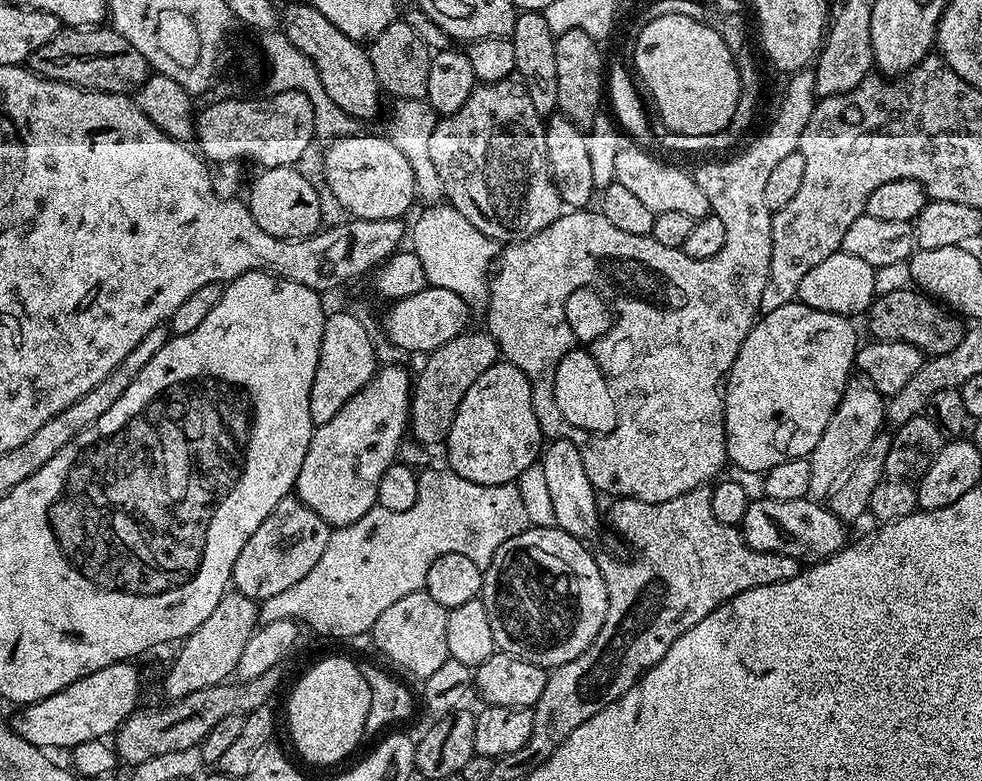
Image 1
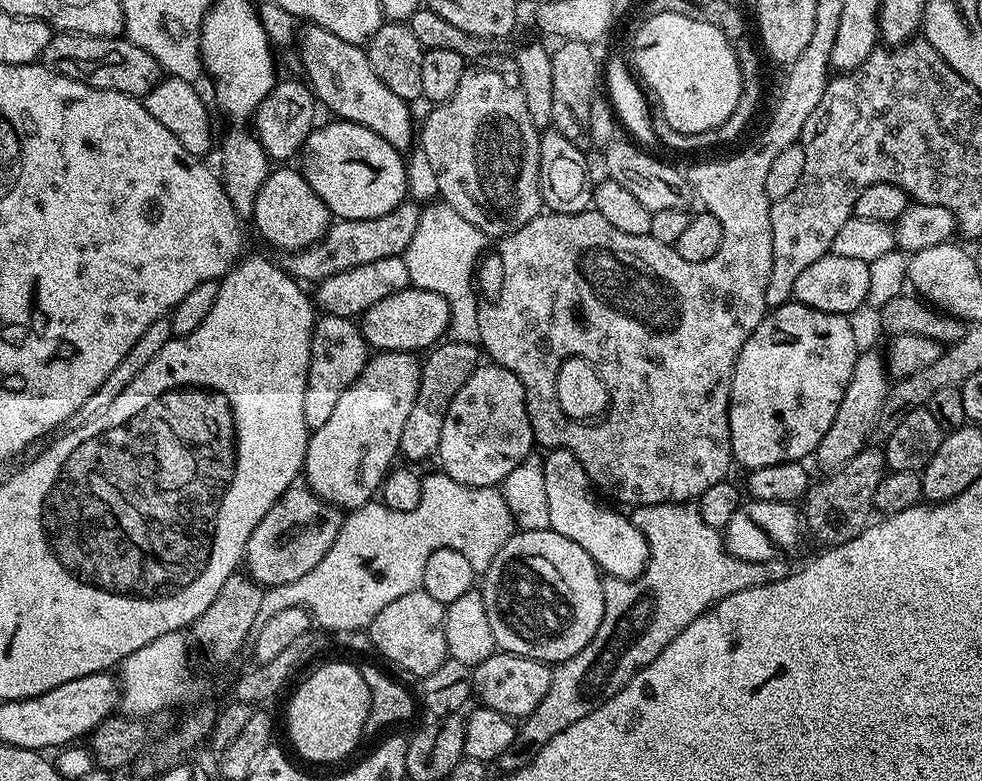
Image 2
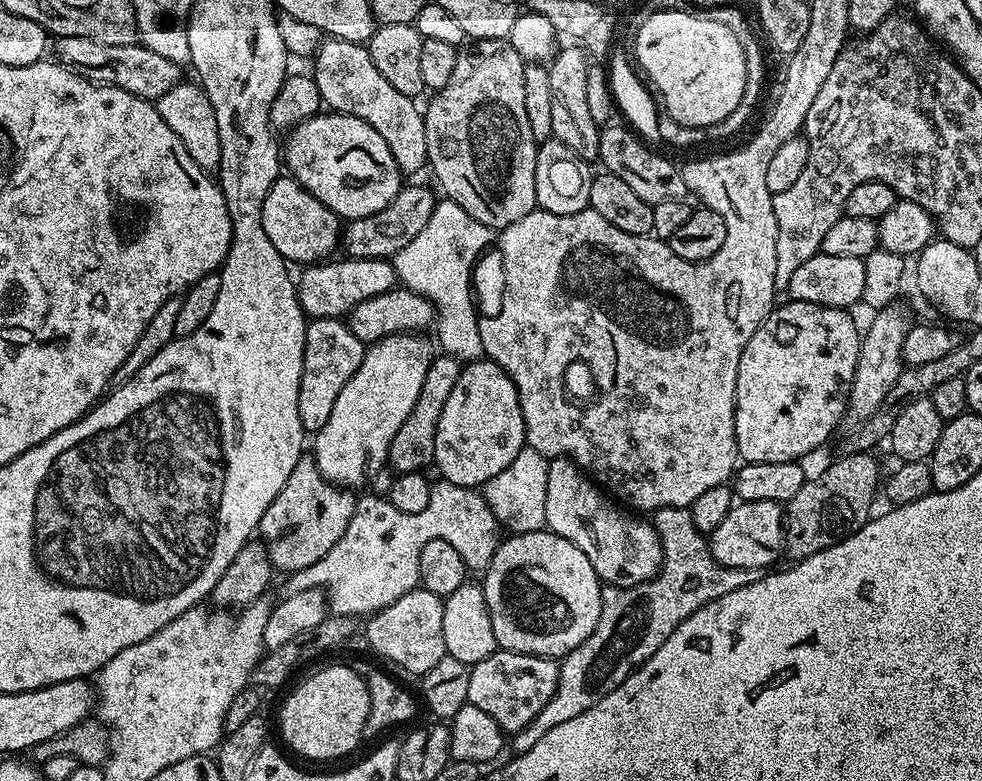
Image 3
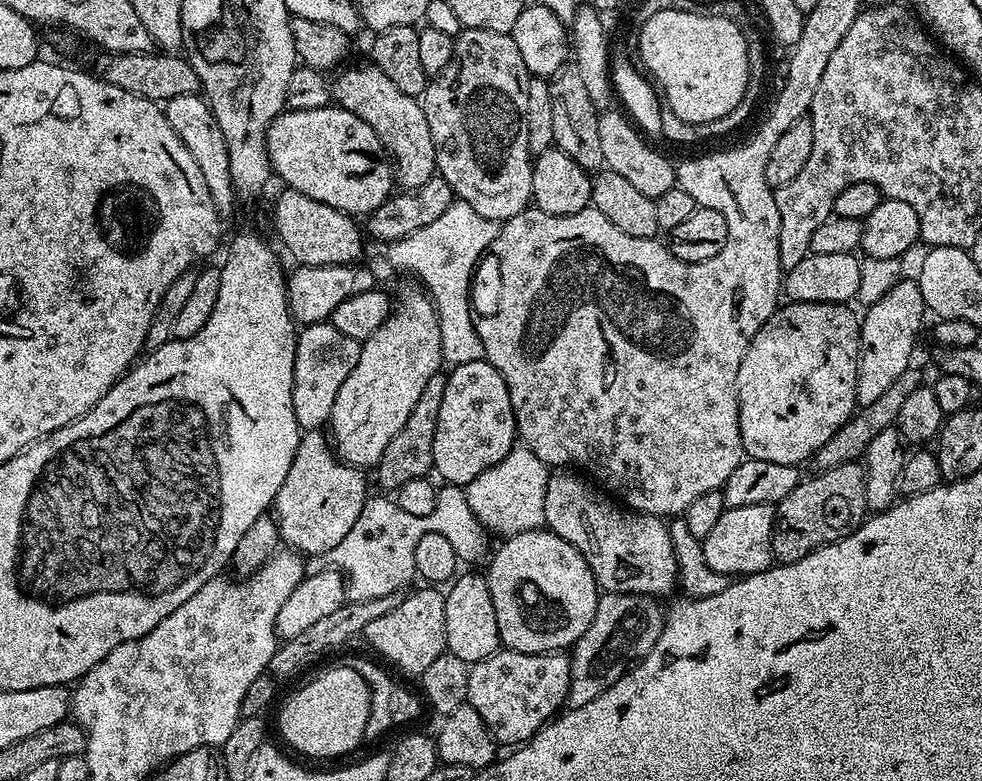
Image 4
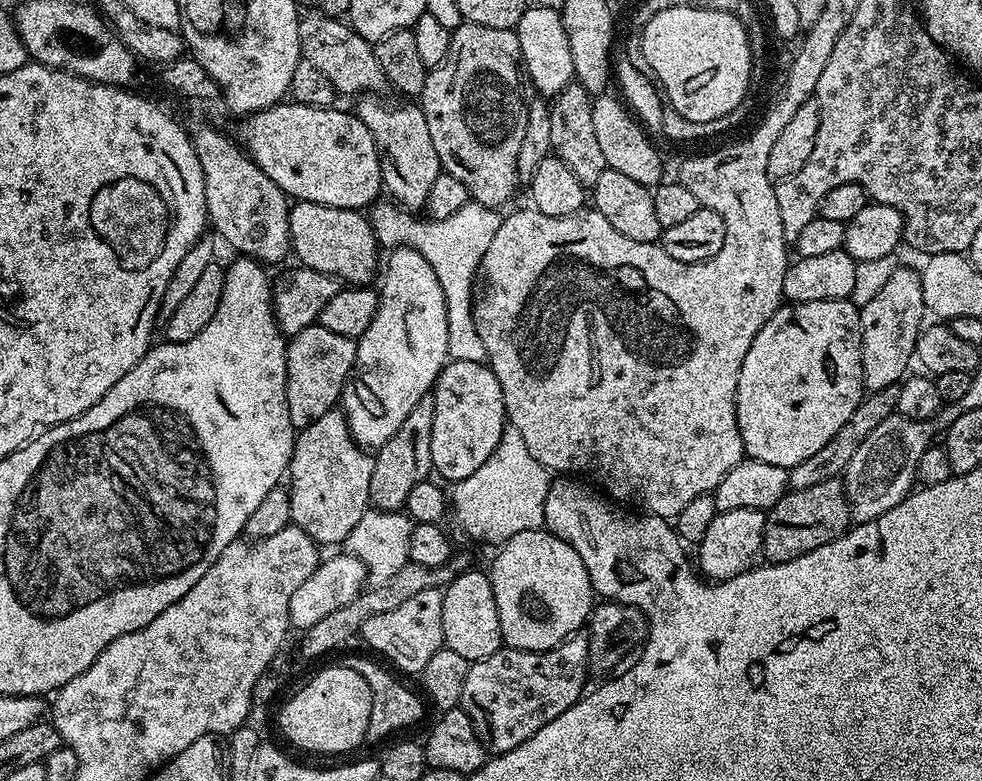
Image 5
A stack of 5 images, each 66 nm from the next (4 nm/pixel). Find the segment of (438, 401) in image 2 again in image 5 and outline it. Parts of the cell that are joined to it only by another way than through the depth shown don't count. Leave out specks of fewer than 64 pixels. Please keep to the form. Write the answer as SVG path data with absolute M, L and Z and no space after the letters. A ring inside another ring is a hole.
M429 394L418 398L418 406L406 414L402 426L381 448L374 452L374 474L370 474L370 504L373 509L382 512L401 511L410 498L410 490L418 482L429 479L433 471L430 458L430 434L434 434L434 398Z

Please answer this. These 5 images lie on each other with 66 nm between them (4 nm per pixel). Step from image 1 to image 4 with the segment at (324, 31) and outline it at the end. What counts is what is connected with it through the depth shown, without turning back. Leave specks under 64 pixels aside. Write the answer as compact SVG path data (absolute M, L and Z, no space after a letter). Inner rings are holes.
M371 62L360 64L357 68L347 68L335 73L336 80L334 76L330 84L331 99L347 112L353 112L358 118L362 118L362 122L366 122L366 126L370 126L370 130L378 134L380 144L390 157L395 183L401 189L415 190L422 187L430 177L437 175L436 151L430 138L430 122L426 122L423 103L415 96L402 94L402 90L398 90L398 86L394 86L394 82L390 82L390 78L386 78L386 74L382 74L382 70L378 70Z

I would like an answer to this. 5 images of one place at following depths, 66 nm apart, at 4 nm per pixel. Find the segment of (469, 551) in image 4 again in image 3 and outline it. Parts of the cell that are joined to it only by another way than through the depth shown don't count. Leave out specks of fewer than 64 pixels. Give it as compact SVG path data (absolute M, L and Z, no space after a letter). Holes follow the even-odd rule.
M437 479L430 490L430 502L426 502L426 510L419 514L402 514L402 510L394 510L394 506L383 495L360 496L358 500L358 528L360 524L360 544L352 544L348 548L348 573L345 576L328 576L322 581L326 589L329 609L338 616L367 618L374 612L380 612L390 602L402 598L410 589L420 583L418 558L422 554L422 546L426 542L434 542L434 538L442 538L462 554L465 569L483 573L494 558L496 549L502 543L502 529L490 506L484 501L477 489L454 486L449 480Z

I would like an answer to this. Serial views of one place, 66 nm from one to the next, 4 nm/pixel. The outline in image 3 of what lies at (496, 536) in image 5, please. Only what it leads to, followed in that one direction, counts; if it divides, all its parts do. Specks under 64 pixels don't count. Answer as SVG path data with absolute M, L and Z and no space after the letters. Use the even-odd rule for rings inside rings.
M525 447L502 470L502 474L494 474L490 482L482 485L484 501L490 506L490 510L496 516L501 529L509 533L539 532L546 525L546 474L548 473L549 457L538 454L538 450Z

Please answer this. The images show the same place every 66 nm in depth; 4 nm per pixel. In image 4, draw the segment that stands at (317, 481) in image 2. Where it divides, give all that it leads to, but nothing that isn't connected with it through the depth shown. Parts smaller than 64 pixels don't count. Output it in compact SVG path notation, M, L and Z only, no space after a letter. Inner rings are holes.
M423 287L404 288L395 293L392 314L360 345L358 366L342 382L330 421L330 440L341 461L361 470L379 464L390 438L402 430L414 402L426 382L441 371L440 331L436 307Z

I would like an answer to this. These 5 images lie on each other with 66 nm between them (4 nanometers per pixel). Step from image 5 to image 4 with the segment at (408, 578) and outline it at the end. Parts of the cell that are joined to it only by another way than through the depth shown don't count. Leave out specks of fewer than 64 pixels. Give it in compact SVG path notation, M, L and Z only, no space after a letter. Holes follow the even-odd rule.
M398 591L394 594L386 594L382 598L345 602L338 610L333 610L328 617L314 622L314 626L309 626L303 634L297 634L292 640L283 641L277 647L271 662L268 663L268 672L280 682L298 675L303 668L308 668L315 660L330 655L335 648L342 647L347 640L352 640L355 636L359 637L366 630L366 626L370 626L370 622L382 618L382 614L390 614L390 610L394 610L394 606L401 604L404 598L405 593Z

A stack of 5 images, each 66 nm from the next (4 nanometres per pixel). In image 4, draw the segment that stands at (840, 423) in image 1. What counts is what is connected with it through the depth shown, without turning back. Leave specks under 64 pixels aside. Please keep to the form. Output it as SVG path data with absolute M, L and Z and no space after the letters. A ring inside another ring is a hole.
M902 278L878 302L867 305L865 316L860 320L860 357L858 358L858 374L856 375L857 405L867 406L870 402L882 398L885 390L890 390L896 380L909 371L912 351L916 348L916 335L924 324L926 307L922 298L922 290L917 281Z

